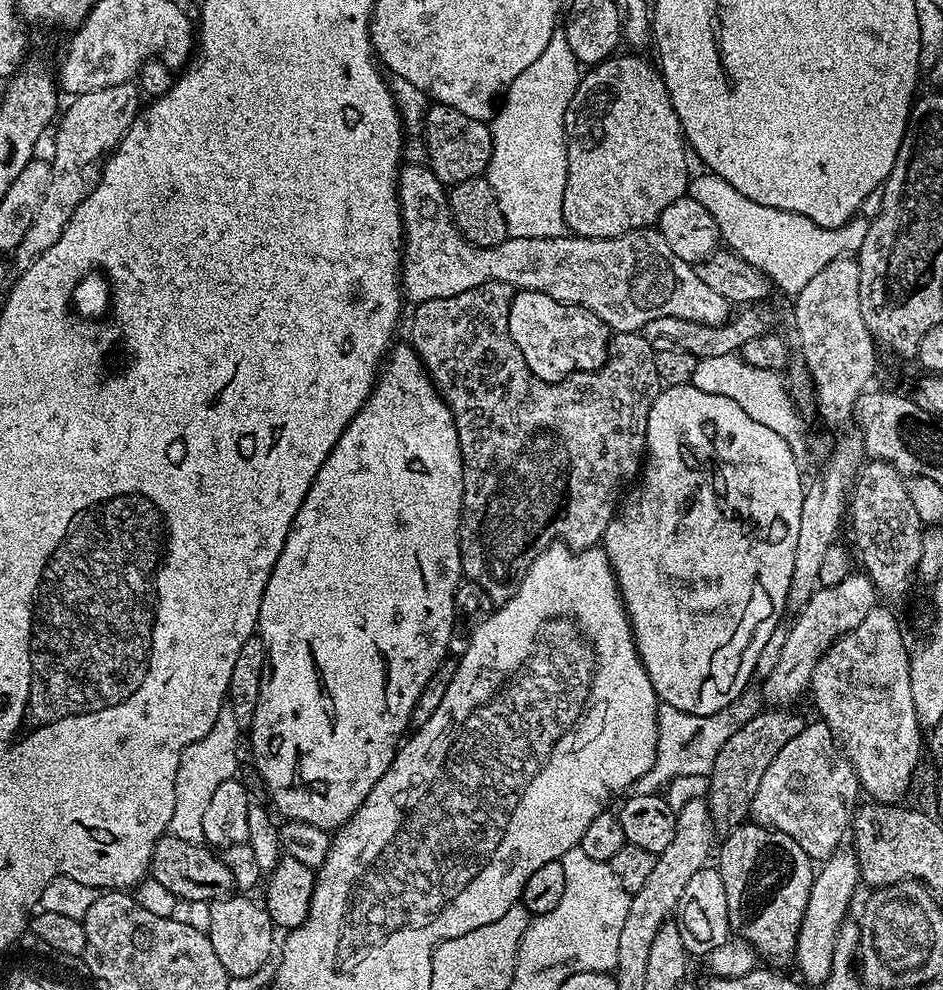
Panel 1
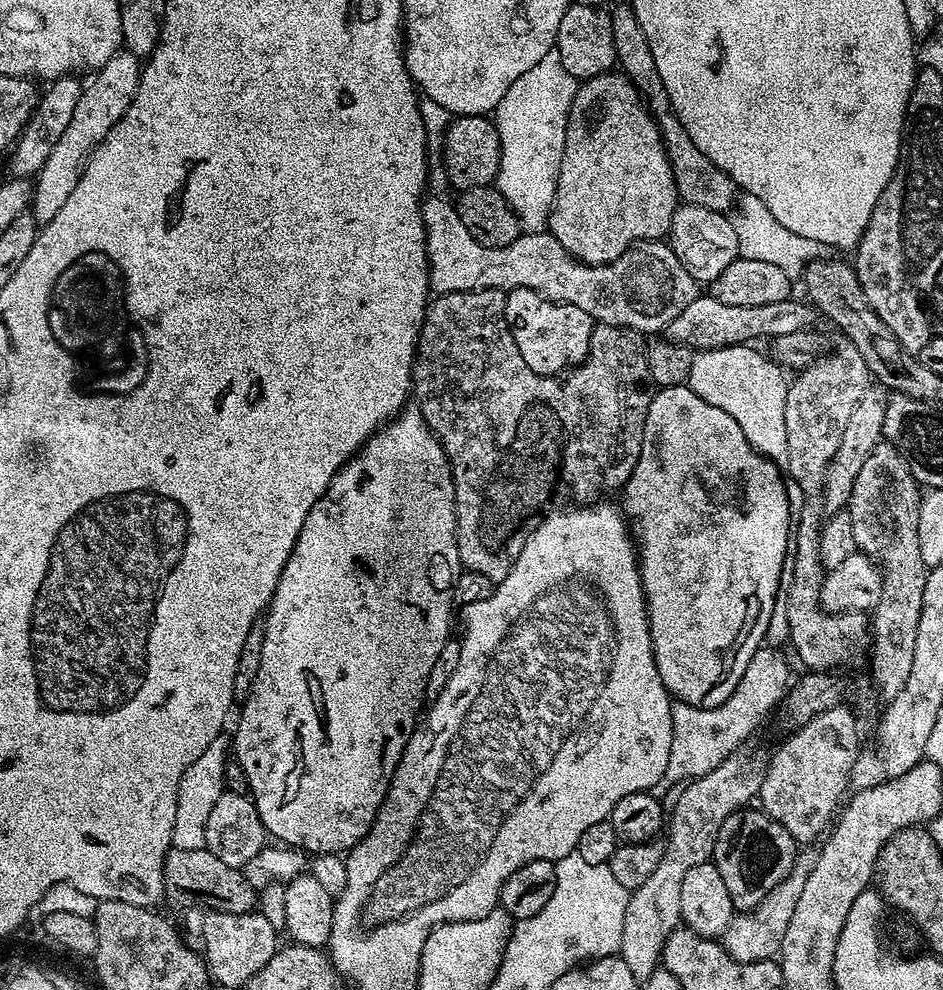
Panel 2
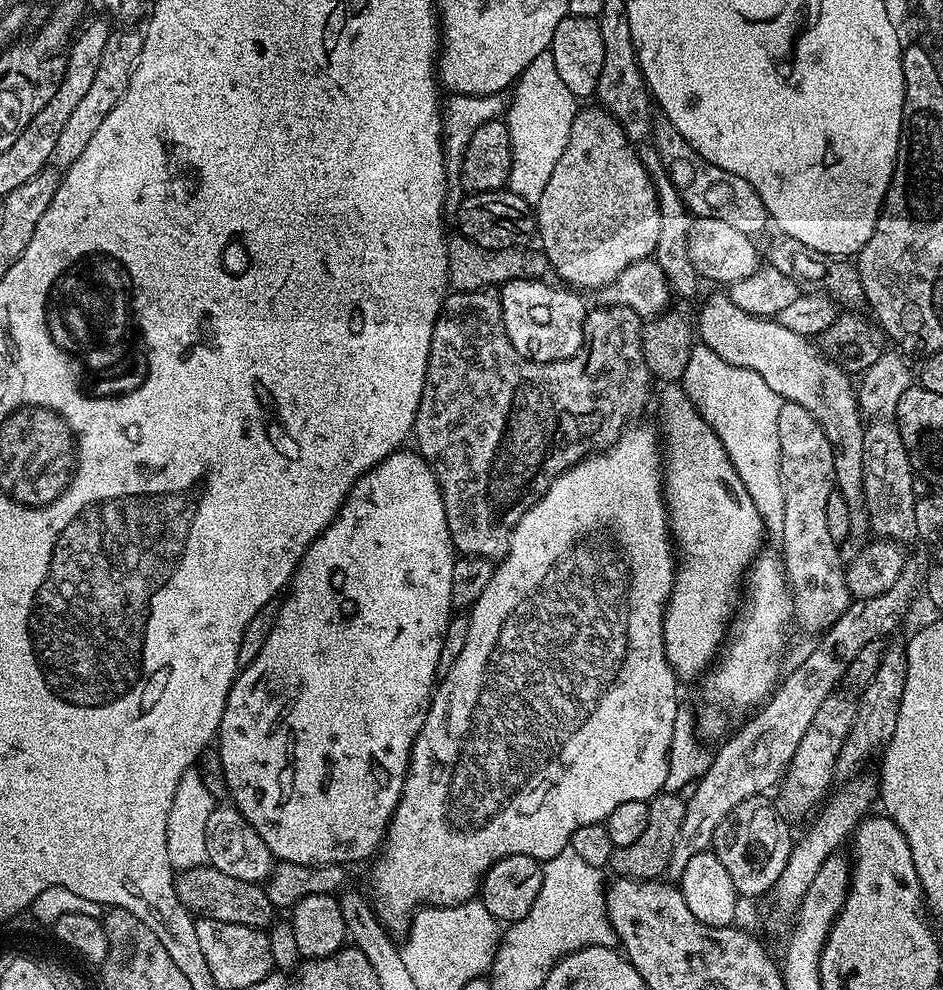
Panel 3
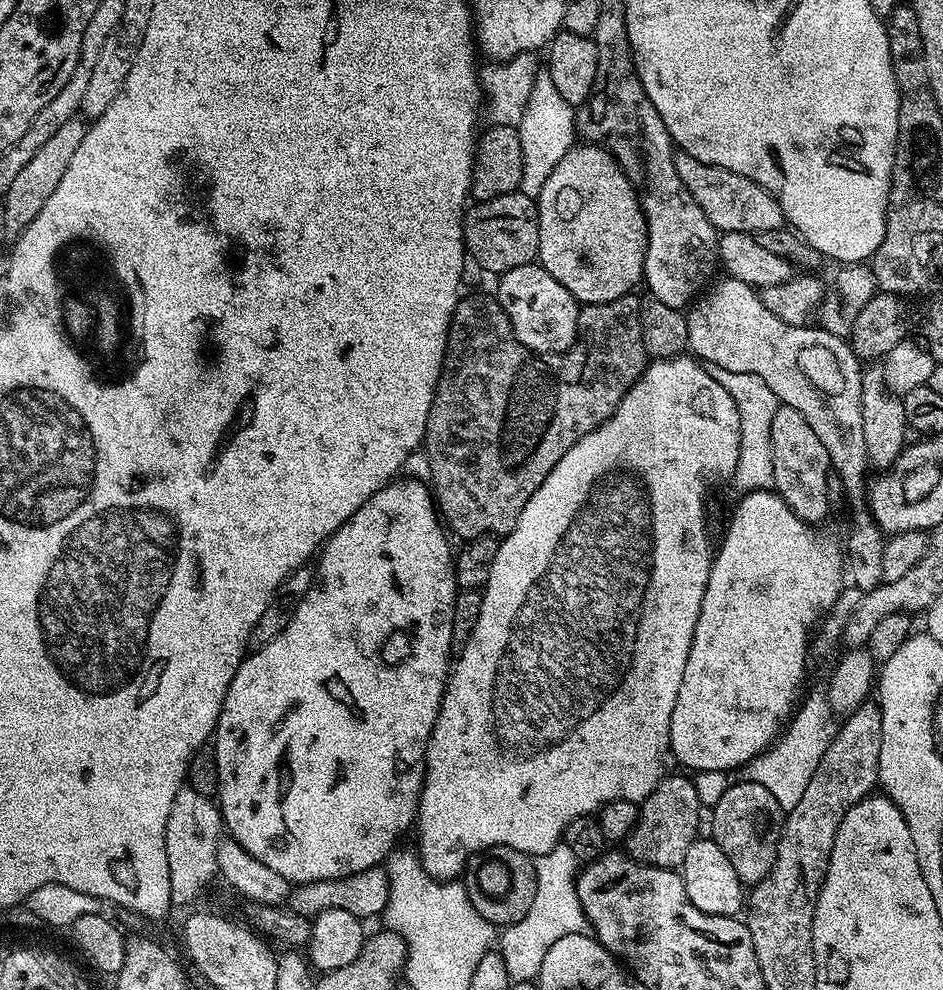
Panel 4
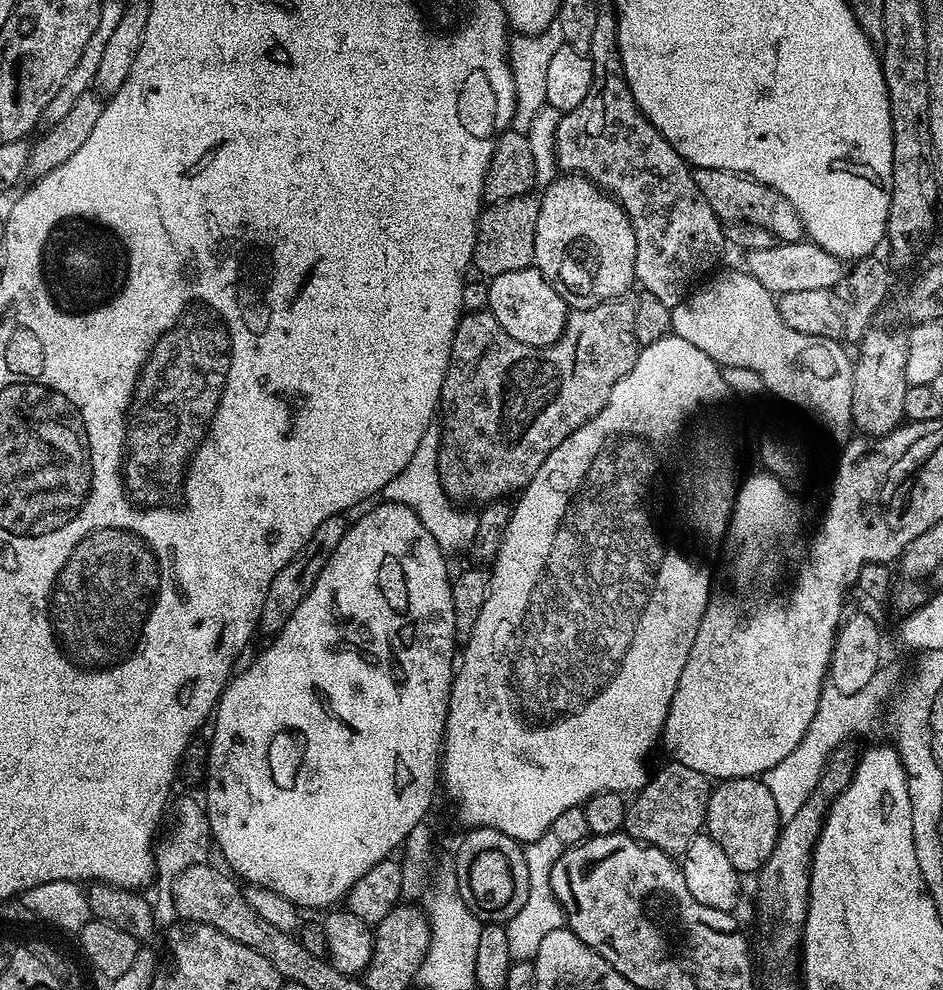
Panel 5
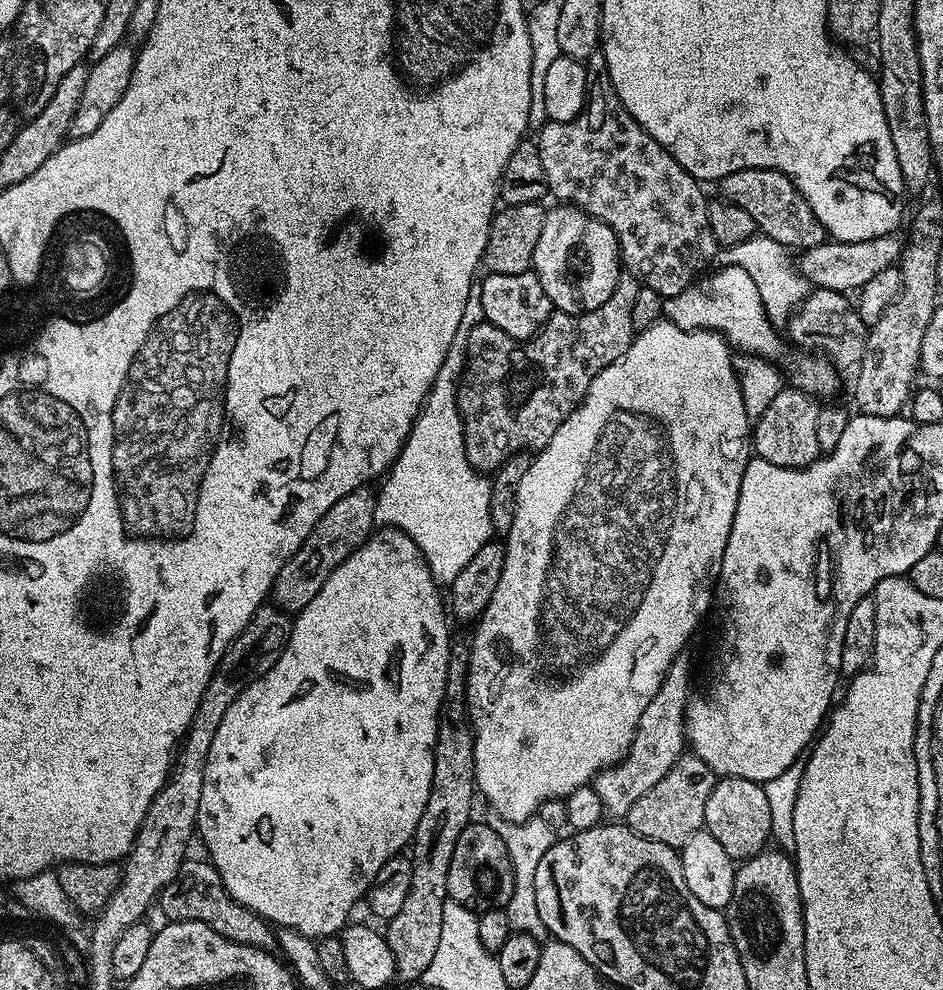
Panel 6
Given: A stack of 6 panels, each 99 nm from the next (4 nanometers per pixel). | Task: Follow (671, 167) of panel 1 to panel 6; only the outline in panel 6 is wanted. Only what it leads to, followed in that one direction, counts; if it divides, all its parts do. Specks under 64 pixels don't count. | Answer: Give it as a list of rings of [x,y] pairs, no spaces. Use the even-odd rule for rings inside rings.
[[[560,204],[549,207],[544,213],[542,235],[538,238],[538,246],[534,246],[532,268],[538,282],[542,282],[542,290],[546,290],[546,298],[550,298],[556,312],[568,312],[572,316],[579,316],[582,312],[593,312],[602,306],[614,294],[622,275],[622,261],[620,246],[614,230],[606,226],[598,218],[586,214],[580,208],[570,204]]]

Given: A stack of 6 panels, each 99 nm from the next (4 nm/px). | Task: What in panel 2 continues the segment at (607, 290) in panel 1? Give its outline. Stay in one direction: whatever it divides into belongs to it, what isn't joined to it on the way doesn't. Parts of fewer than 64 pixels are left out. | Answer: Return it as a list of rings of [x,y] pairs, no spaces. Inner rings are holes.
[[[429,195],[427,199],[420,205],[422,210],[422,222],[426,230],[426,250],[428,251],[428,282],[431,291],[436,294],[445,292],[470,292],[482,291],[487,288],[498,288],[503,290],[511,290],[514,288],[529,288],[534,290],[540,297],[545,300],[552,300],[556,304],[573,304],[578,306],[578,310],[586,310],[586,314],[592,316],[593,321],[601,324],[609,324],[610,326],[622,326],[623,328],[632,328],[641,334],[649,334],[648,332],[656,332],[667,329],[670,322],[674,322],[674,318],[678,318],[678,314],[682,314],[682,310],[686,310],[686,306],[690,306],[690,302],[694,302],[698,295],[698,285],[694,278],[690,278],[690,274],[686,274],[686,266],[682,266],[682,262],[678,262],[678,258],[674,254],[674,250],[667,243],[659,240],[642,240],[639,244],[634,244],[627,248],[625,252],[619,256],[614,262],[609,264],[584,264],[580,260],[576,260],[562,246],[562,242],[558,242],[558,238],[554,238],[552,233],[545,230],[543,232],[529,232],[521,234],[517,240],[510,242],[505,248],[495,248],[494,246],[482,246],[482,242],[475,240],[470,234],[470,230],[466,230],[466,226],[462,226],[462,218],[458,214],[455,203],[443,195]]]

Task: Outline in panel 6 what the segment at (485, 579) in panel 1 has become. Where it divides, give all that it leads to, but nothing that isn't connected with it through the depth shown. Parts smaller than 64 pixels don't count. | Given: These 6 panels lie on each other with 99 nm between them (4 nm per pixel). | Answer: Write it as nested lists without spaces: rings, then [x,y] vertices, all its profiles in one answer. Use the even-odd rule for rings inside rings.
[[[621,275],[614,294],[593,312],[582,312],[572,316],[568,312],[556,312],[531,340],[509,340],[508,335],[498,326],[481,322],[468,332],[468,363],[456,390],[456,401],[460,407],[460,417],[464,419],[464,445],[468,460],[479,472],[495,473],[497,468],[511,456],[520,452],[531,453],[545,448],[554,438],[558,426],[584,401],[594,378],[606,366],[620,360],[632,345],[634,331],[631,315],[634,302],[642,287],[635,276]]]

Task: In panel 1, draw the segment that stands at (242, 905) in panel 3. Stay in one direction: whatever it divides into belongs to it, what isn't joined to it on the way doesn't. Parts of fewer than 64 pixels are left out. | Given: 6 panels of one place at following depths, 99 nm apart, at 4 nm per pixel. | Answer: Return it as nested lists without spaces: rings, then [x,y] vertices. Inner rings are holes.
[[[171,834],[158,838],[152,851],[150,876],[151,879],[162,882],[162,886],[166,886],[166,890],[170,890],[170,894],[174,894],[181,901],[222,900],[235,889],[229,868],[211,847],[194,842],[182,842],[182,838],[174,838]]]

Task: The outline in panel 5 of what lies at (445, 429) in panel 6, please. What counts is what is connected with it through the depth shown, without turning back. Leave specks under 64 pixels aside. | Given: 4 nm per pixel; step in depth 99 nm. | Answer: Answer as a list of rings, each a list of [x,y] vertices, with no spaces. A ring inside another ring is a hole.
[[[429,430],[418,442],[418,450],[414,450],[414,458],[390,482],[386,482],[382,496],[385,501],[393,504],[404,504],[410,510],[418,514],[422,526],[430,532],[434,542],[445,554],[471,549],[474,542],[474,530],[476,529],[476,516],[473,513],[463,512],[463,507],[457,506],[452,497],[447,496],[438,474],[436,459],[440,453],[440,432]]]

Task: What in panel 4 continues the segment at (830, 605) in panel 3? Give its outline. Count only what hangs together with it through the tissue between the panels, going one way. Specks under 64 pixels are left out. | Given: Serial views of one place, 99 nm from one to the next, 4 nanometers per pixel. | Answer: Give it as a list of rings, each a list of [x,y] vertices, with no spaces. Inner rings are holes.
[[[785,406],[777,407],[774,422],[770,422],[770,450],[774,462],[772,488],[807,524],[820,526],[830,512],[826,494],[826,474],[830,469],[825,446],[814,434],[806,418]]]

